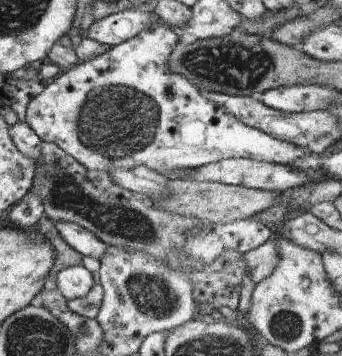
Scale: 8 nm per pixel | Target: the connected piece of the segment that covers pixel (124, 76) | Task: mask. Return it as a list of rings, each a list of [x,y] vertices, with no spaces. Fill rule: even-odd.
[[[152,24],[148,26],[139,36],[133,39],[111,46],[106,53],[92,58],[91,61],[77,63],[67,71],[59,73],[55,81],[51,85],[44,87],[43,92],[39,93],[36,97],[31,99],[31,102],[26,108],[26,123],[28,127],[39,137],[43,142],[50,142],[56,144],[59,148],[63,149],[68,155],[71,155],[78,163],[84,165],[85,168],[91,170],[111,170],[114,168],[132,169],[138,166],[147,166],[151,170],[163,171],[176,171],[199,168],[205,164],[212,162],[219,162],[230,158],[252,158],[261,162],[282,164],[287,166],[294,160],[310,156],[311,153],[301,146],[293,146],[287,141],[280,141],[274,139],[271,135],[264,133],[256,128],[244,125],[239,119],[236,119],[227,108],[218,106],[206,98],[201,91],[197,90],[187,79],[181,75],[173,74],[168,69],[168,58],[173,52],[175,45],[179,42],[177,35],[171,31],[169,27],[163,24]]]

